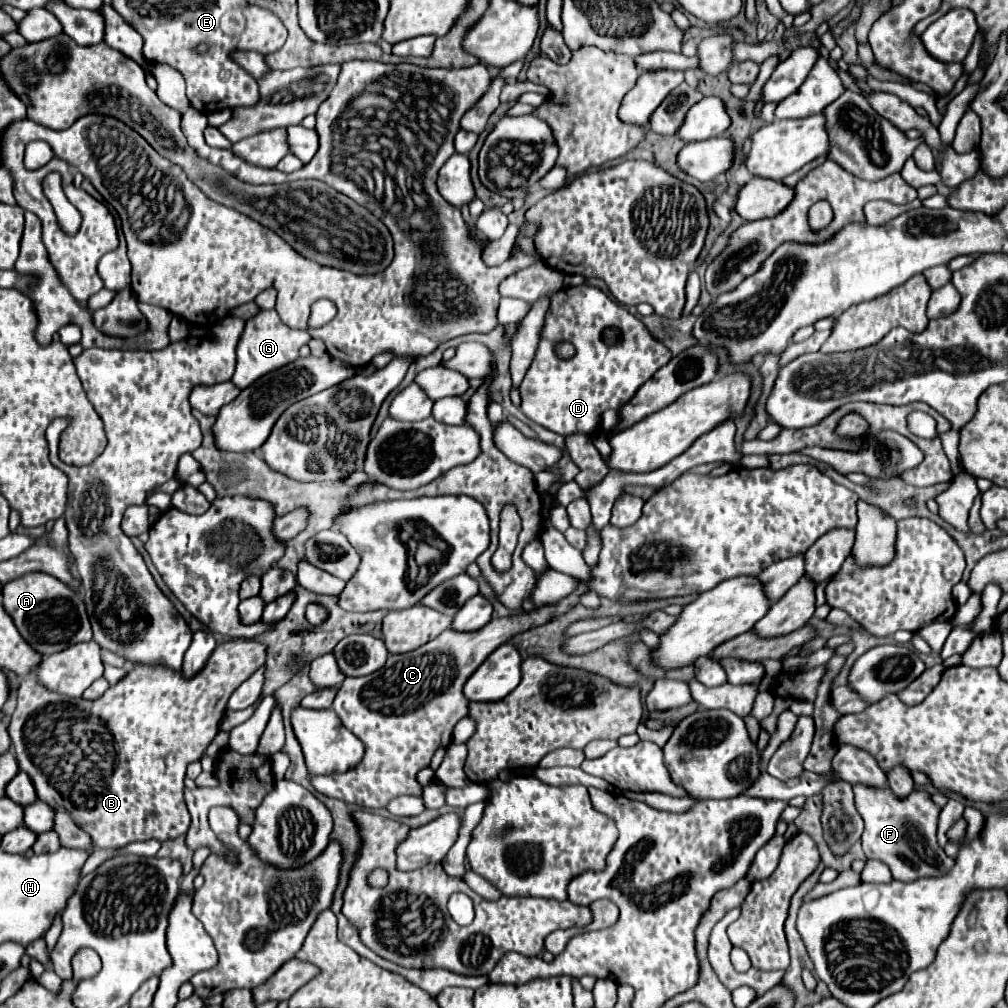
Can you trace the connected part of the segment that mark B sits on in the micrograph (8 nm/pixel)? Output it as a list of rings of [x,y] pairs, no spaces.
[[[236,639],[236,641],[222,643],[222,645],[218,645],[214,649],[214,653],[210,655],[210,659],[204,665],[204,669],[196,677],[192,677],[190,681],[186,681],[180,673],[174,673],[174,671],[170,673],[170,669],[166,669],[162,665],[156,665],[156,667],[134,665],[120,683],[112,685],[96,701],[86,701],[86,699],[74,699],[74,697],[56,695],[56,693],[48,691],[46,687],[38,685],[34,681],[34,677],[24,677],[20,681],[20,687],[18,687],[18,705],[16,705],[16,711],[12,713],[10,727],[8,727],[12,745],[14,745],[14,755],[16,755],[18,767],[20,767],[20,771],[28,773],[28,777],[32,779],[32,783],[36,787],[38,799],[48,801],[48,805],[54,807],[54,811],[66,811],[78,823],[78,827],[92,837],[92,845],[94,847],[100,847],[100,849],[118,849],[118,847],[126,847],[128,843],[134,843],[134,841],[148,841],[148,839],[168,841],[168,839],[174,839],[178,835],[184,835],[188,831],[188,825],[190,825],[190,813],[188,813],[186,801],[184,801],[184,775],[186,775],[186,765],[192,763],[192,761],[196,761],[196,759],[200,759],[202,753],[204,753],[204,749],[216,737],[218,725],[220,725],[220,719],[226,713],[226,703],[228,703],[230,695],[254,671],[258,671],[264,665],[264,661],[266,661],[266,653],[264,651],[266,651],[266,647],[262,643],[256,643],[256,641]]]

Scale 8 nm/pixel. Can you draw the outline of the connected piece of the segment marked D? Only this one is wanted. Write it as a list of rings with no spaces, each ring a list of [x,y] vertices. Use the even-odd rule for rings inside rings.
[[[566,287],[550,297],[534,361],[520,385],[522,413],[530,421],[560,435],[592,435],[606,409],[618,409],[626,403],[640,385],[660,367],[668,365],[670,359],[670,349],[658,343],[638,317],[628,313],[626,307],[614,303],[614,299],[598,287]],[[604,327],[618,327],[622,331],[620,345],[602,343],[600,333]],[[560,343],[574,345],[574,357],[558,357],[554,347]]]

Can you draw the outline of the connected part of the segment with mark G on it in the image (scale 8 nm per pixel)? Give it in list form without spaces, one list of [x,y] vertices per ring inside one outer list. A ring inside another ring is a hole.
[[[260,311],[254,319],[246,321],[244,333],[238,341],[236,347],[236,371],[232,375],[232,383],[238,385],[240,389],[246,389],[248,385],[252,385],[256,379],[260,379],[262,375],[284,367],[286,363],[294,361],[298,357],[298,349],[302,345],[306,345],[310,341],[310,333],[308,331],[298,331],[292,329],[288,325],[284,325],[278,317],[278,313],[272,311]]]

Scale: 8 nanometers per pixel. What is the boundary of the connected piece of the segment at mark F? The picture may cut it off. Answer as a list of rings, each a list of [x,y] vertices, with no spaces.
[[[864,785],[854,787],[856,809],[862,815],[866,827],[862,833],[862,849],[868,859],[884,861],[892,877],[898,881],[918,879],[924,875],[946,875],[954,867],[954,859],[944,853],[936,841],[938,805],[932,803],[926,791],[912,791],[906,799],[898,799],[888,789],[868,789]]]

